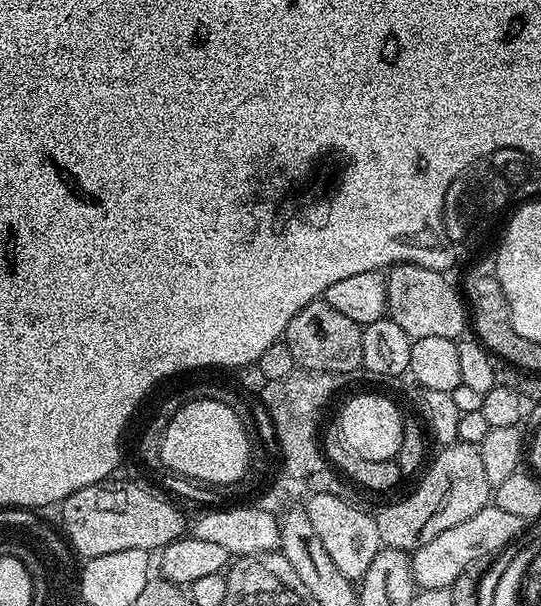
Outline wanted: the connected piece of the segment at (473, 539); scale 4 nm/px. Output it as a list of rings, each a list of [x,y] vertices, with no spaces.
[[[493,506],[481,508],[472,518],[464,518],[464,522],[456,522],[452,530],[444,530],[444,534],[436,534],[432,542],[419,544],[410,556],[410,565],[414,575],[415,585],[424,588],[449,588],[460,578],[460,574],[476,558],[498,555],[504,548],[511,547],[514,539],[521,534],[524,521],[516,518],[516,514],[508,514],[504,510]]]

